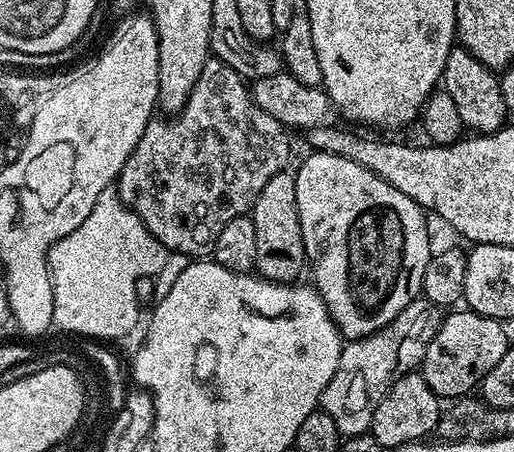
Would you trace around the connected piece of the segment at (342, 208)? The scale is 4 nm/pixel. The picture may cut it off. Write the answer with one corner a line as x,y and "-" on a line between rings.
312,151
309,154
300,169
295,170
304,255
310,262
314,288
326,303
341,338
361,341
386,327
413,299
421,296
426,267
434,252
428,238
428,221
424,218
427,216
417,201
402,195
398,187
390,187
374,171
366,171
362,163
333,153

